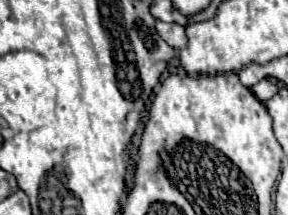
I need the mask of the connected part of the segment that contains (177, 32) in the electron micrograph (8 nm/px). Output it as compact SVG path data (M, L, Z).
M158 21L158 23L156 23L156 29L158 29L158 33L162 35L162 39L164 39L168 45L172 45L174 49L182 49L184 43L188 43L188 37L184 35L184 31L186 31L184 25Z

